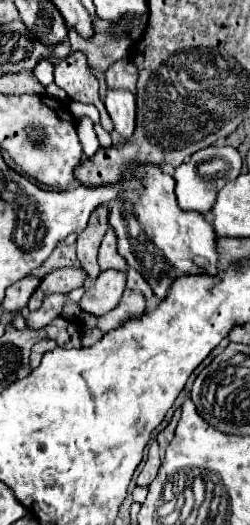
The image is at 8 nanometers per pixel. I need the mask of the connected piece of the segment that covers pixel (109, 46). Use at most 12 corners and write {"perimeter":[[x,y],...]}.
{"perimeter":[[70,29],[72,51],[106,71],[130,53],[134,41],[110,31],[80,39]]}

